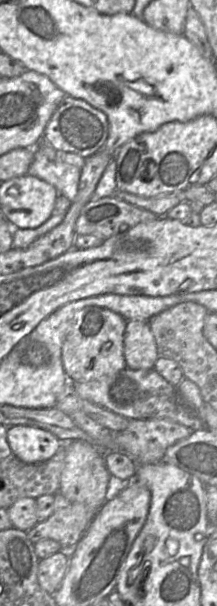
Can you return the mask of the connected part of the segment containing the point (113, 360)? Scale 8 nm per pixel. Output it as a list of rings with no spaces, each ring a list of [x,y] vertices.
[[[89,306],[76,314],[76,321],[62,345],[64,371],[72,382],[87,382],[112,376],[127,368],[124,336],[127,320],[109,309]]]

